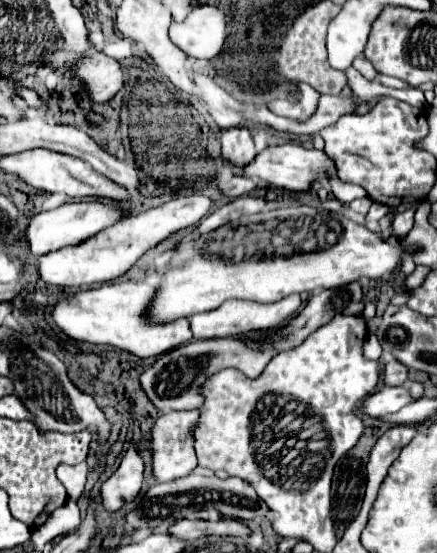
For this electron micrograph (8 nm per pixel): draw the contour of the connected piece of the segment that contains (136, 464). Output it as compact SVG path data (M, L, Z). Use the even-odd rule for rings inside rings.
M130 444L128 452L124 454L118 470L102 484L102 504L106 510L120 510L122 506L130 504L142 488L144 480L144 458Z

